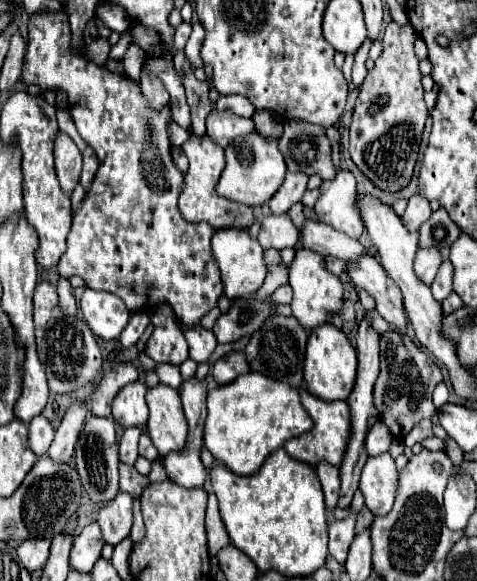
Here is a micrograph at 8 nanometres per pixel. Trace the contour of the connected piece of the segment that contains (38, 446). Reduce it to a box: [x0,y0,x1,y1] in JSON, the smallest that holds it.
[29,415,53,457]

